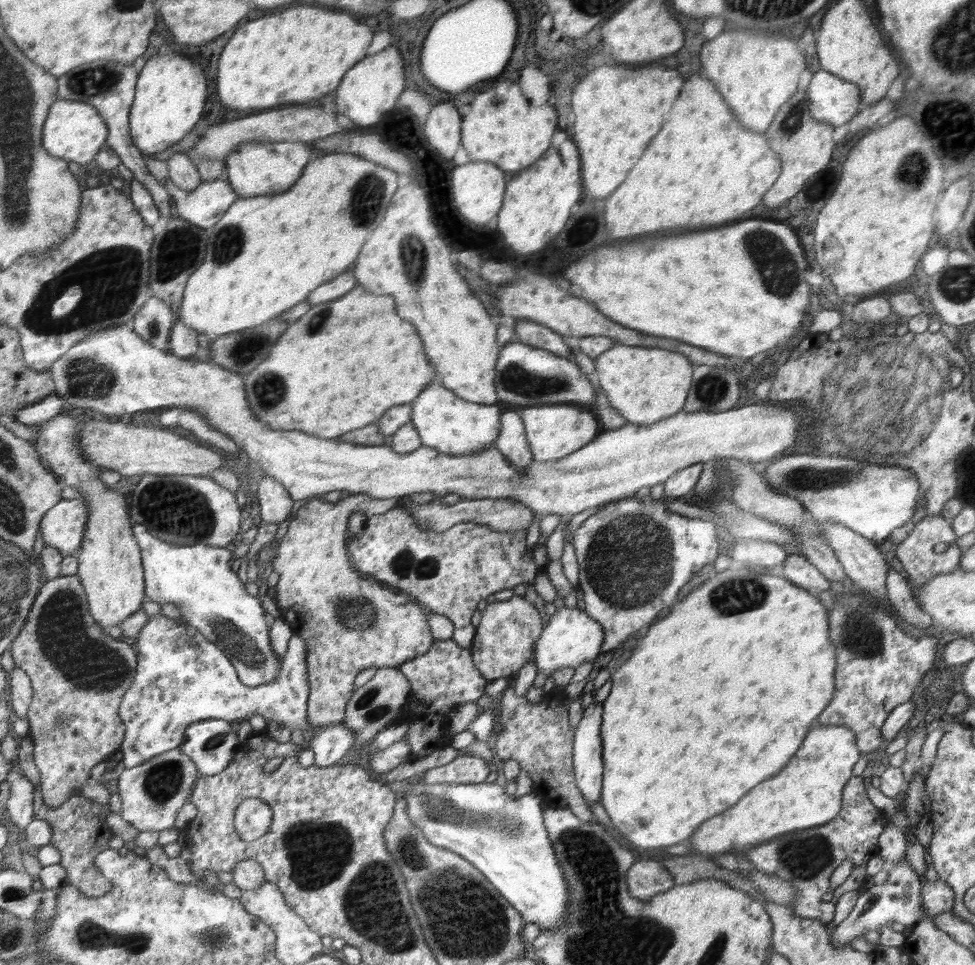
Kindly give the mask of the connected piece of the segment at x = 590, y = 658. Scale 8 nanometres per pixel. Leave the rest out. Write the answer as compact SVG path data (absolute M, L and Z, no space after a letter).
M566 606L556 609L545 632L542 632L541 639L537 641L537 650L534 651L537 672L549 677L563 668L576 668L582 662L594 662L605 640L606 630L602 629L602 625L585 610Z

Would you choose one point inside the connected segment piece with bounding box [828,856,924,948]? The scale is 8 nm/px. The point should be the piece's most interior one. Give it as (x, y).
(898, 899)

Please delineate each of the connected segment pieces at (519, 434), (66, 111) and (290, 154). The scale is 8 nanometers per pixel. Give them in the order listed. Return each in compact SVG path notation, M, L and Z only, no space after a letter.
M505 412L502 415L501 435L493 444L505 459L519 469L526 470L534 460L528 434L525 432L524 420L516 412Z
M56 100L50 106L50 111L43 122L43 146L52 156L88 165L98 156L101 148L106 146L109 136L109 127L100 116L94 105L85 104L76 100Z
M286 141L246 143L224 161L226 164L224 178L240 197L275 195L288 191L301 178L304 168L312 161L312 152L306 143Z

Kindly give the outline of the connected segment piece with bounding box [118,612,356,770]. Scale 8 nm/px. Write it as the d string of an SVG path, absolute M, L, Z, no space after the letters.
M162 612L156 617L149 616L134 646L139 649L137 678L122 697L118 710L125 729L120 761L126 769L180 747L189 726L204 719L239 722L260 715L288 730L300 727L304 731L306 748L314 752L316 766L329 770L341 763L353 746L355 730L346 728L343 722L324 728L309 724L308 645L298 634L293 634L289 641L277 678L256 687L242 684L226 652L206 640L183 617L175 621Z

